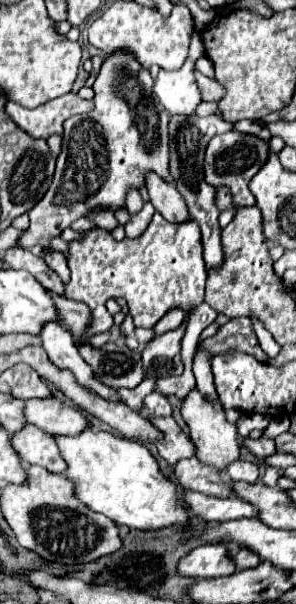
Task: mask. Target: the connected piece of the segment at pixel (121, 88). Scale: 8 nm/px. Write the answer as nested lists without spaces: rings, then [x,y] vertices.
[[[128,50],[112,52],[104,58],[104,64],[96,76],[94,82],[94,110],[72,116],[64,124],[64,138],[62,138],[62,152],[56,160],[56,174],[48,188],[48,192],[42,196],[40,202],[30,208],[30,228],[26,234],[18,240],[18,246],[32,248],[34,244],[48,246],[48,238],[58,236],[64,228],[68,228],[76,218],[86,216],[94,208],[110,208],[116,210],[118,206],[124,206],[124,196],[128,188],[138,188],[144,184],[144,174],[148,170],[154,170],[164,180],[170,180],[170,172],[166,168],[168,164],[168,128],[166,122],[170,120],[170,114],[154,100],[152,96],[152,76],[150,72],[138,64],[134,54]]]

